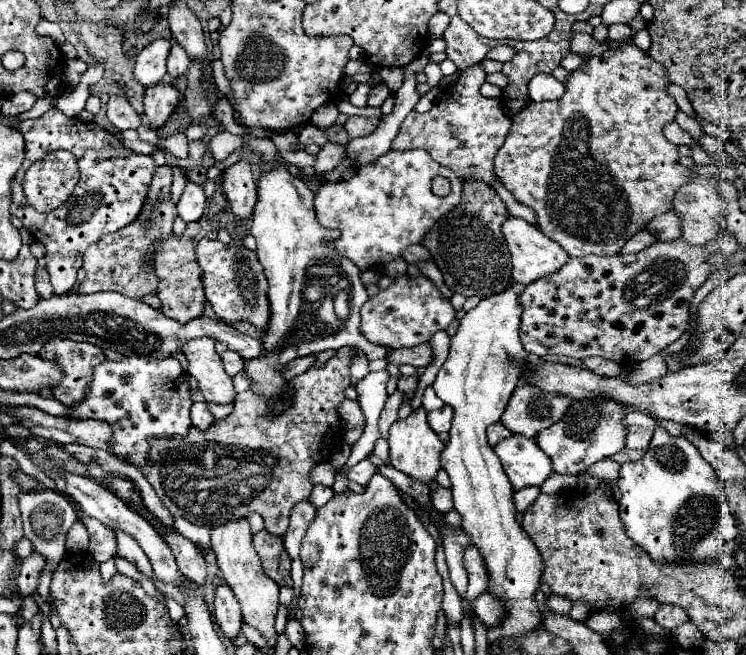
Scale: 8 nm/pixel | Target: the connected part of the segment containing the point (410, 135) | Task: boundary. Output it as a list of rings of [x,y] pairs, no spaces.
[[[477,64],[467,68],[461,78],[441,96],[441,100],[429,112],[411,110],[403,120],[391,150],[423,148],[431,158],[447,168],[451,168],[459,178],[473,178],[477,182],[493,184],[497,180],[493,158],[503,146],[505,136],[511,128],[511,118],[505,114],[499,98],[483,98],[479,88],[485,82],[485,72]]]

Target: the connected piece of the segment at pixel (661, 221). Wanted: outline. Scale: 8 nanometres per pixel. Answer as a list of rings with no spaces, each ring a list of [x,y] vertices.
[[[665,212],[659,214],[657,218],[653,218],[647,226],[647,232],[651,232],[659,242],[669,242],[669,240],[677,240],[681,236],[679,230],[679,218],[675,212]]]

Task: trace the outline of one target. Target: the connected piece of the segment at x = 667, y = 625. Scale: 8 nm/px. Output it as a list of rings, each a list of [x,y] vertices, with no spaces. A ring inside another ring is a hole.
[[[665,604],[665,606],[661,606],[661,608],[657,610],[657,614],[653,616],[653,620],[655,620],[659,626],[663,626],[665,630],[673,630],[673,628],[677,628],[679,624],[687,622],[689,616],[687,616],[685,610],[681,610],[679,606]]]

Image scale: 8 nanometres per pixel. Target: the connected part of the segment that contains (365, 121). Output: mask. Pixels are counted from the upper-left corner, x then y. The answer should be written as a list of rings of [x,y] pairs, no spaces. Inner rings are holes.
[[[349,116],[349,120],[345,122],[345,132],[349,134],[349,138],[357,138],[357,136],[367,136],[371,134],[379,124],[379,118],[361,118],[361,116]]]

